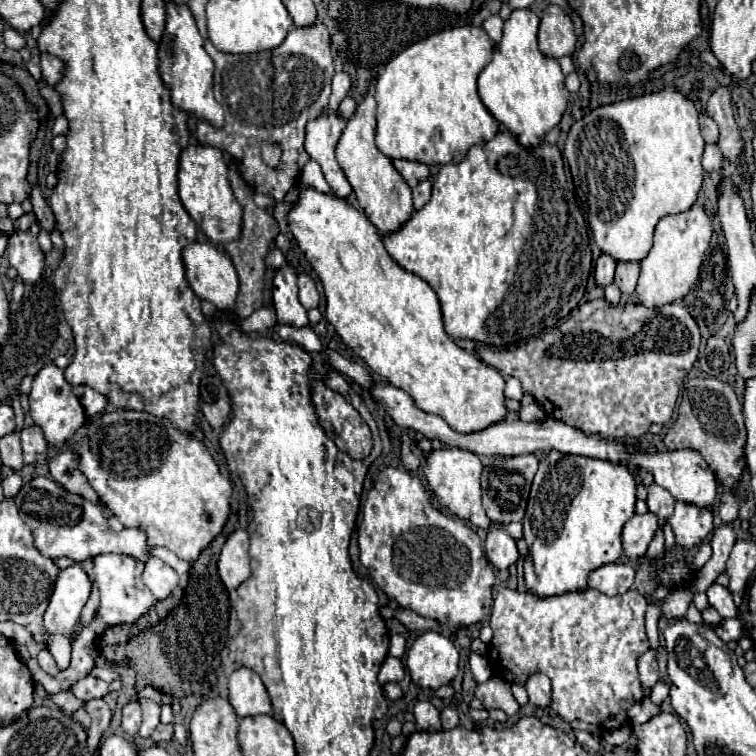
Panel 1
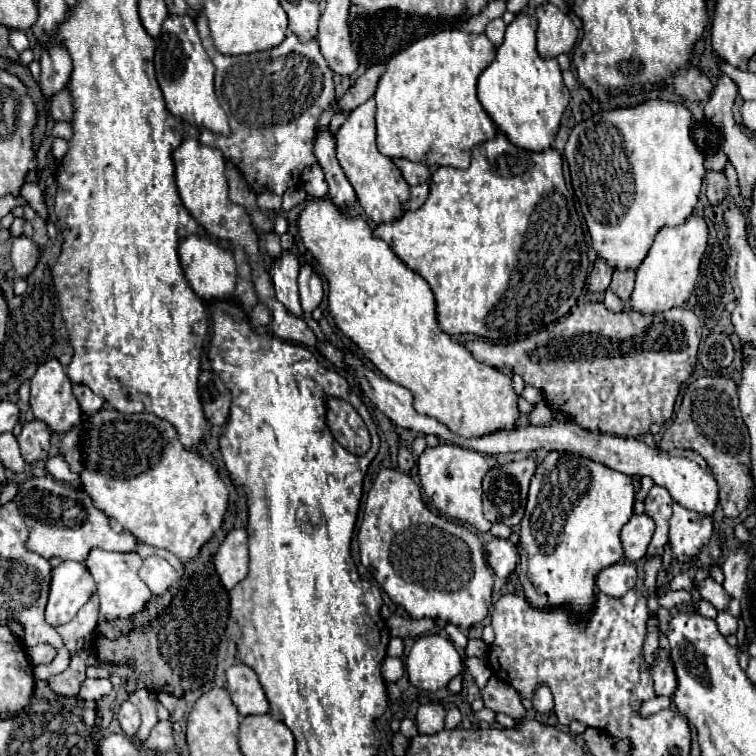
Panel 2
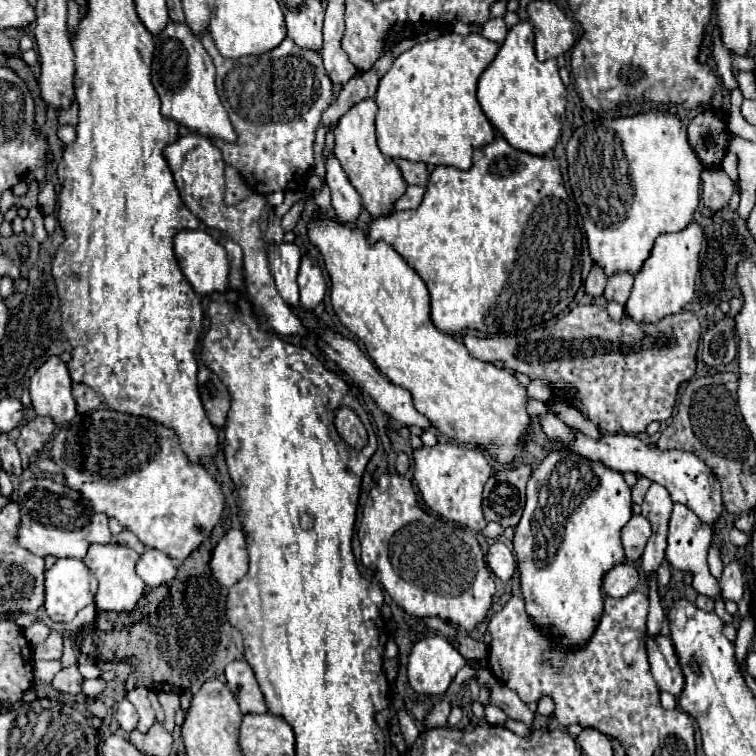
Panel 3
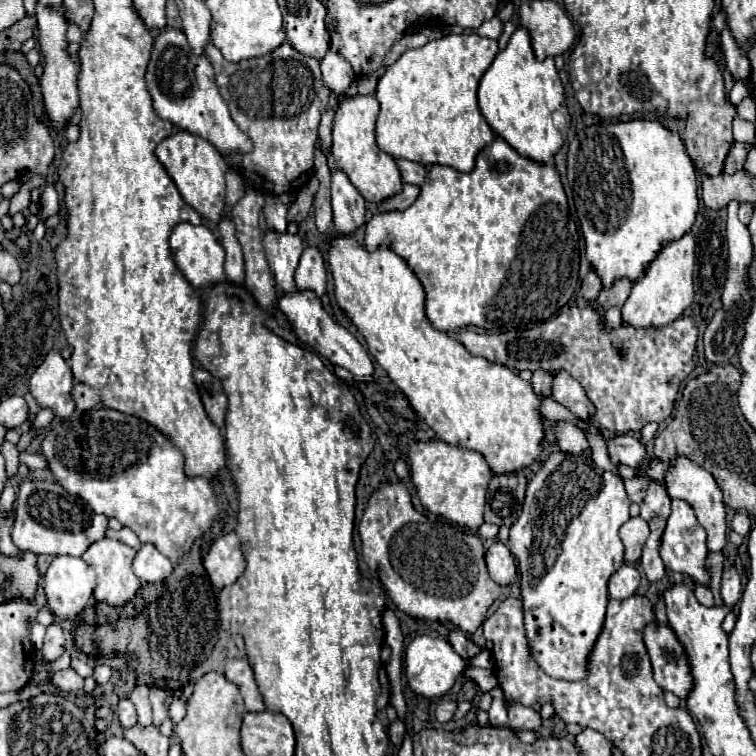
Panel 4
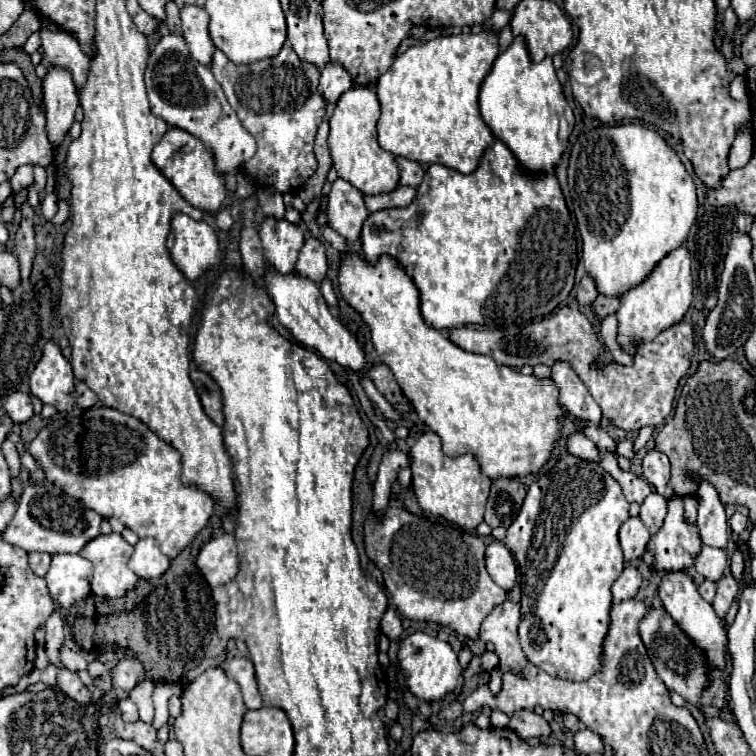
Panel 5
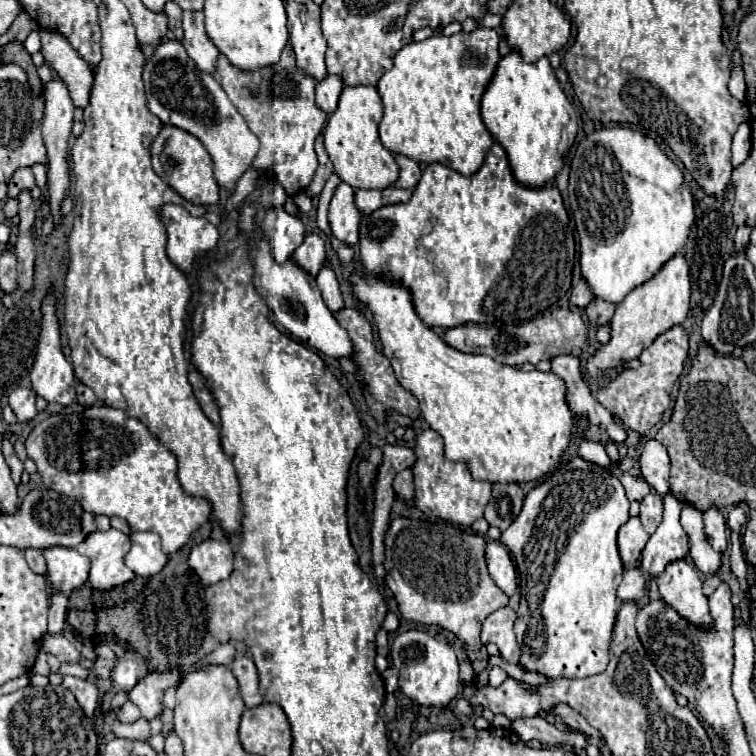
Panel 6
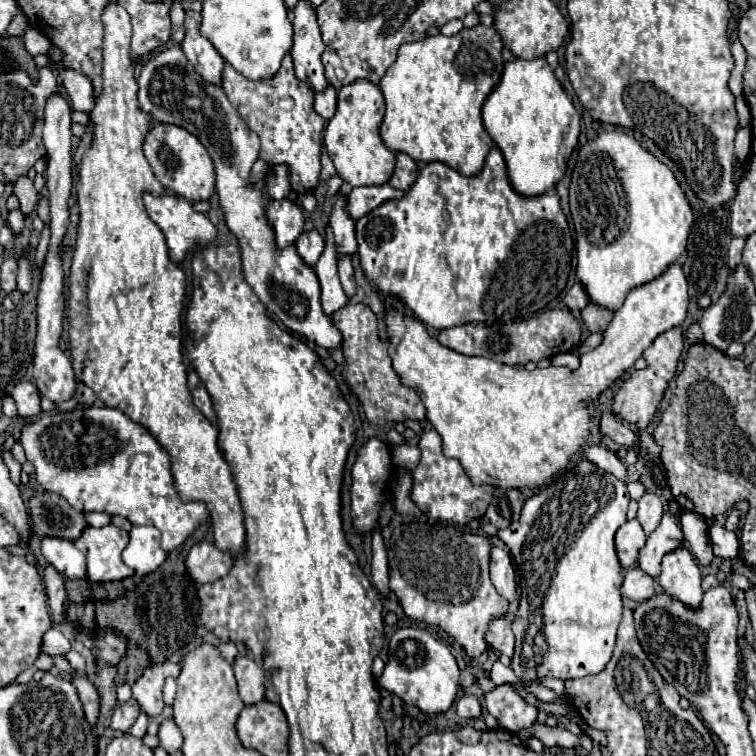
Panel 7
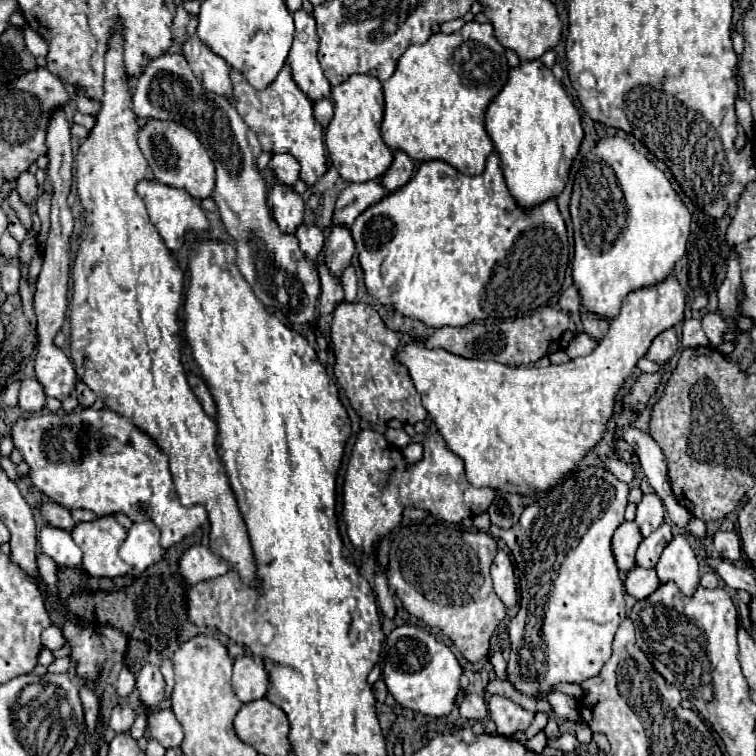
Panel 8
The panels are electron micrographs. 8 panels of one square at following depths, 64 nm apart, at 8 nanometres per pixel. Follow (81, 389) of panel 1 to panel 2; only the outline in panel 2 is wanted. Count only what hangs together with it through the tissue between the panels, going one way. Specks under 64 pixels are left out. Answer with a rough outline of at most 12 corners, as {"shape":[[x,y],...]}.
{"shape":[[74,384],[72,392],[86,416],[96,414],[104,400],[88,386]]}

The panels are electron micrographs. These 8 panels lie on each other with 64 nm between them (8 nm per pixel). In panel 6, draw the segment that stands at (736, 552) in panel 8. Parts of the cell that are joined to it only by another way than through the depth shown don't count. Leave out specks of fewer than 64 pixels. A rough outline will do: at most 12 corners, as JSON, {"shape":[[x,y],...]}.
{"shape":[[718,508],[704,512],[706,538],[716,552],[726,552],[730,532]]}

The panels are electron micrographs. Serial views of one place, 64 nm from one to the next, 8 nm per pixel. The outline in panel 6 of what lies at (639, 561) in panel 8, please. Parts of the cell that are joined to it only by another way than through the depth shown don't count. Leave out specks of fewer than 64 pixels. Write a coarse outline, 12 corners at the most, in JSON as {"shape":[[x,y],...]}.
{"shape":[[664,496],[664,518],[642,550],[640,566],[660,576],[688,556],[682,502]]}

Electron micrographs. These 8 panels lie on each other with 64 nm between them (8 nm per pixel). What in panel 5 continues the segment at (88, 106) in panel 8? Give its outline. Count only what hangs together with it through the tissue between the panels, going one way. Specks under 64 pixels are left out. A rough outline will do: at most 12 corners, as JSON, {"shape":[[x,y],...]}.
{"shape":[[40,28],[48,64],[72,74],[84,86],[90,58],[62,30]]}

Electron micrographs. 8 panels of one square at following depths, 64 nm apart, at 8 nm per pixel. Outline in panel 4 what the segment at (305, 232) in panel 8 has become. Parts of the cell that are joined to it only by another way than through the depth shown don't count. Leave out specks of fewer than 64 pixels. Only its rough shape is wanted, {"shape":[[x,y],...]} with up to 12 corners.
{"shape":[[304,248],[296,286],[326,292],[326,268],[318,248]]}

